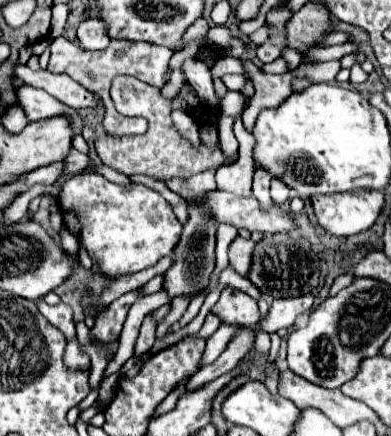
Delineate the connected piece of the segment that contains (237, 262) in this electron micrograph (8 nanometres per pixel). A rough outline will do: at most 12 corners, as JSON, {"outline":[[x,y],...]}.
{"outline":[[238,236],[230,266],[244,278],[252,268],[254,242]]}

